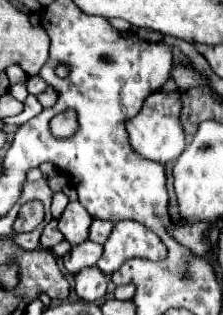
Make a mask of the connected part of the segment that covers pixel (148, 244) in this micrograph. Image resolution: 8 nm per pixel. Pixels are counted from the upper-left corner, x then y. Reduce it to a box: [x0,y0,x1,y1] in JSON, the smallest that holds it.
[97,221,167,275]

